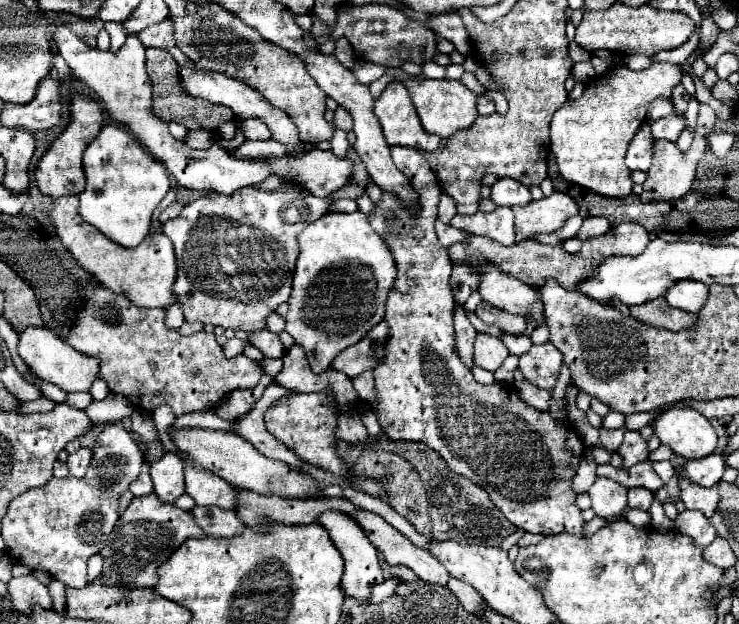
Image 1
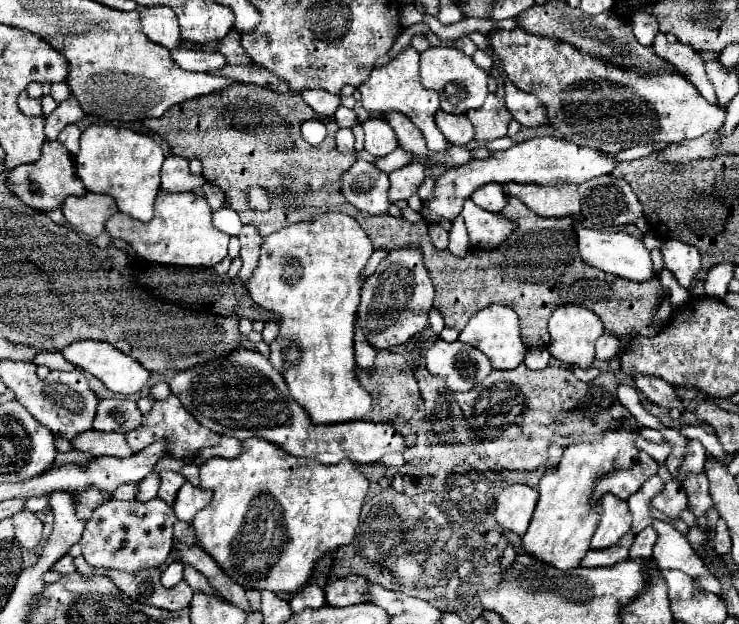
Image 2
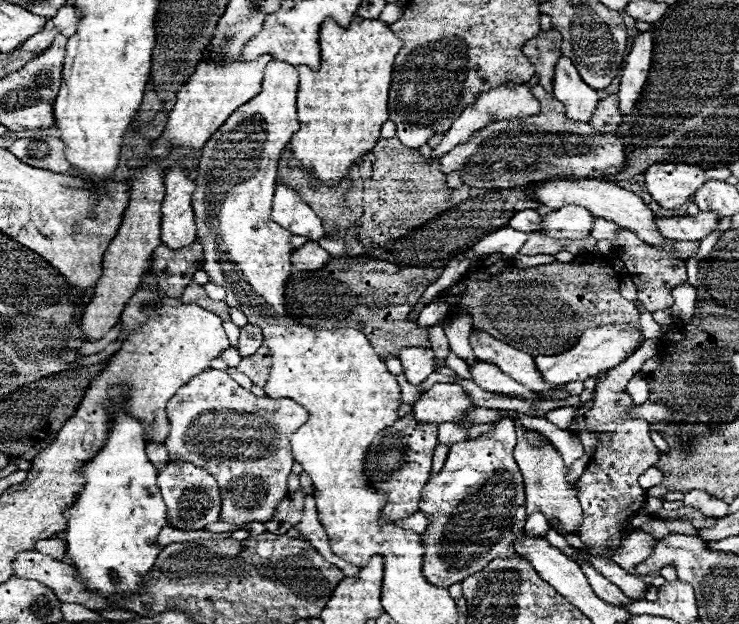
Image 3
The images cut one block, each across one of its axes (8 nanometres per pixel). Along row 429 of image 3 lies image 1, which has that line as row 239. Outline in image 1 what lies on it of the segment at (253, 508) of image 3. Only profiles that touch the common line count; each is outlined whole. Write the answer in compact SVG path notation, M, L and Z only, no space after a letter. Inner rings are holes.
M282 182L274 192L246 186L228 196L218 192L202 196L184 206L178 218L162 226L176 250L178 278L174 292L184 308L184 318L244 332L264 330L270 312L290 296L298 234L320 218L332 202L332 198L314 198L314 194ZM244 260L258 260L258 274L234 275L240 272ZM210 272L222 276L210 276Z

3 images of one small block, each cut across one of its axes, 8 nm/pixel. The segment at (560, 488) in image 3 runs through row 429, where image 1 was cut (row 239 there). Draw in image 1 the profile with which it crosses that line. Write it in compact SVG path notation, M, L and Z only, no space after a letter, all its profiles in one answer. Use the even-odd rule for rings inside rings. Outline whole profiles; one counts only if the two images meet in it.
M554 192L526 206L512 206L512 210L516 214L516 242L520 242L530 234L552 234L560 230L570 216L578 214L578 204L568 194Z

